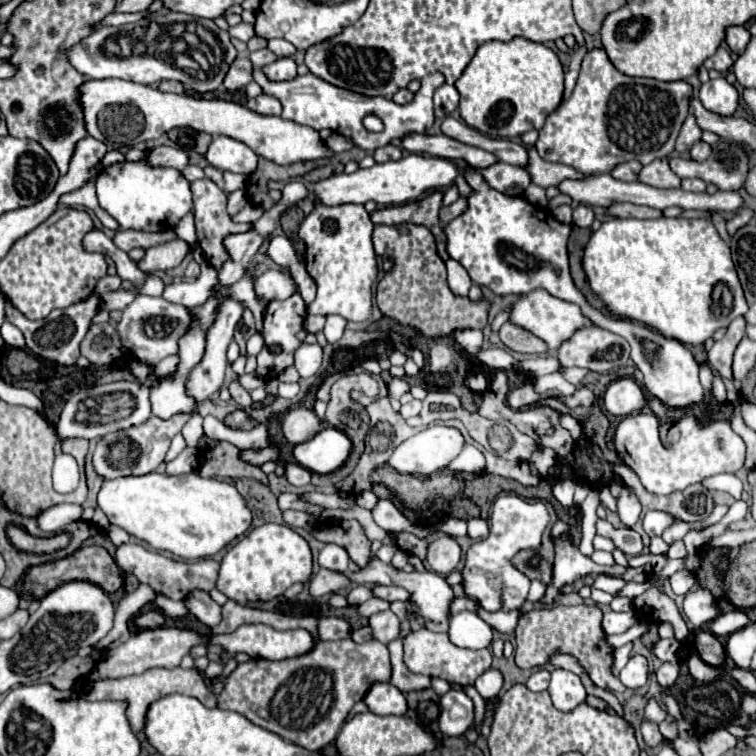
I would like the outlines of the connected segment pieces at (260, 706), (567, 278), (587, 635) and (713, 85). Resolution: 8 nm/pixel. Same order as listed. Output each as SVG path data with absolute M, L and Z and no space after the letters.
M354 640L318 642L310 652L280 662L250 660L226 680L218 696L218 708L236 710L254 724L280 734L282 738L308 750L322 750L332 744L350 708L364 698L374 682L390 680L388 648L378 640L356 644Z
M468 170L466 180L474 188L474 194L468 198L468 210L454 218L444 232L448 236L448 254L466 268L472 282L488 286L500 296L528 294L536 288L544 288L560 300L578 304L584 312L586 308L590 310L568 270L566 242L570 224L558 222L548 210L540 216L532 216L536 208L528 200L510 198L490 188L476 170Z
M554 606L554 608L534 608L528 612L522 612L518 618L518 626L514 630L516 634L516 666L530 670L536 666L548 664L550 656L554 652L572 654L580 660L580 664L590 674L592 682L600 688L624 692L624 684L612 673L612 660L614 650L606 640L606 634L602 630L602 610L598 606Z
M722 76L716 80L708 80L700 88L700 102L704 104L704 108L720 116L732 116L738 108L738 100L738 90L732 84L728 84Z

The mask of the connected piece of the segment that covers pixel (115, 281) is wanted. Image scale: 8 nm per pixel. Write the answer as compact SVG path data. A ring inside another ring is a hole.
M104 276L102 280L98 280L96 284L96 292L98 294L104 294L104 292L112 292L112 290L118 290L120 288L120 276Z

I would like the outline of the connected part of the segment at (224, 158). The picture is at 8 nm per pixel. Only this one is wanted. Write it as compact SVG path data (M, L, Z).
M216 136L204 158L210 166L234 174L252 174L258 162L258 156L246 144L228 136Z

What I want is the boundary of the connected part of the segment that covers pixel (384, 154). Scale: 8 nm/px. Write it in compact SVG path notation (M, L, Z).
M382 146L374 152L374 160L380 164L380 162L388 162L388 160L400 160L402 158L402 150L398 146Z

